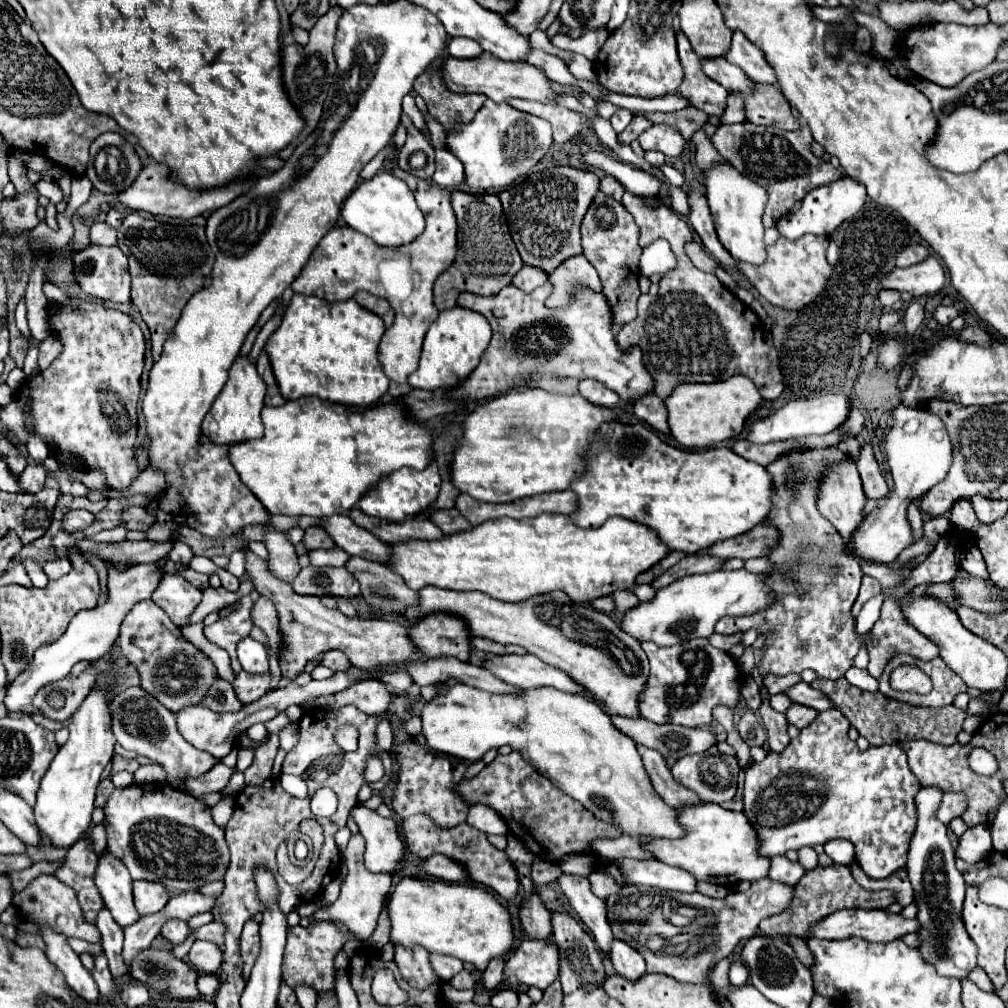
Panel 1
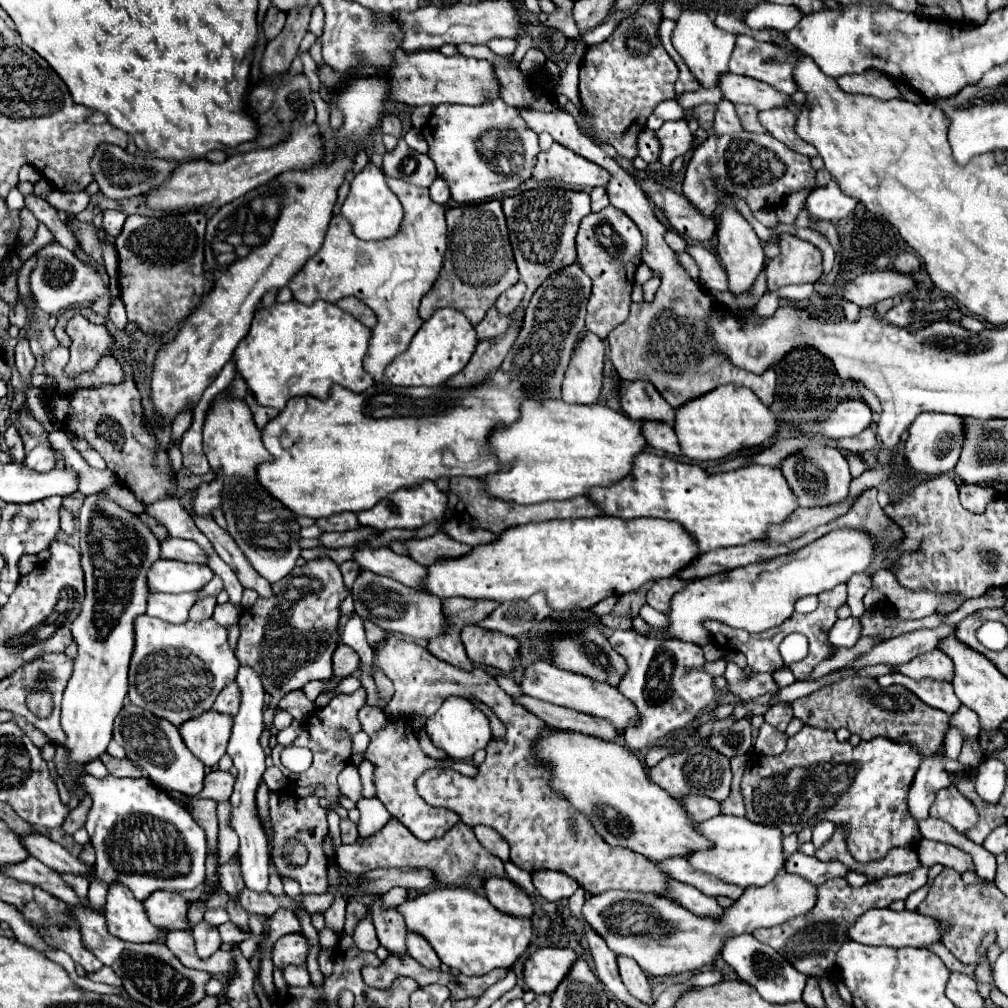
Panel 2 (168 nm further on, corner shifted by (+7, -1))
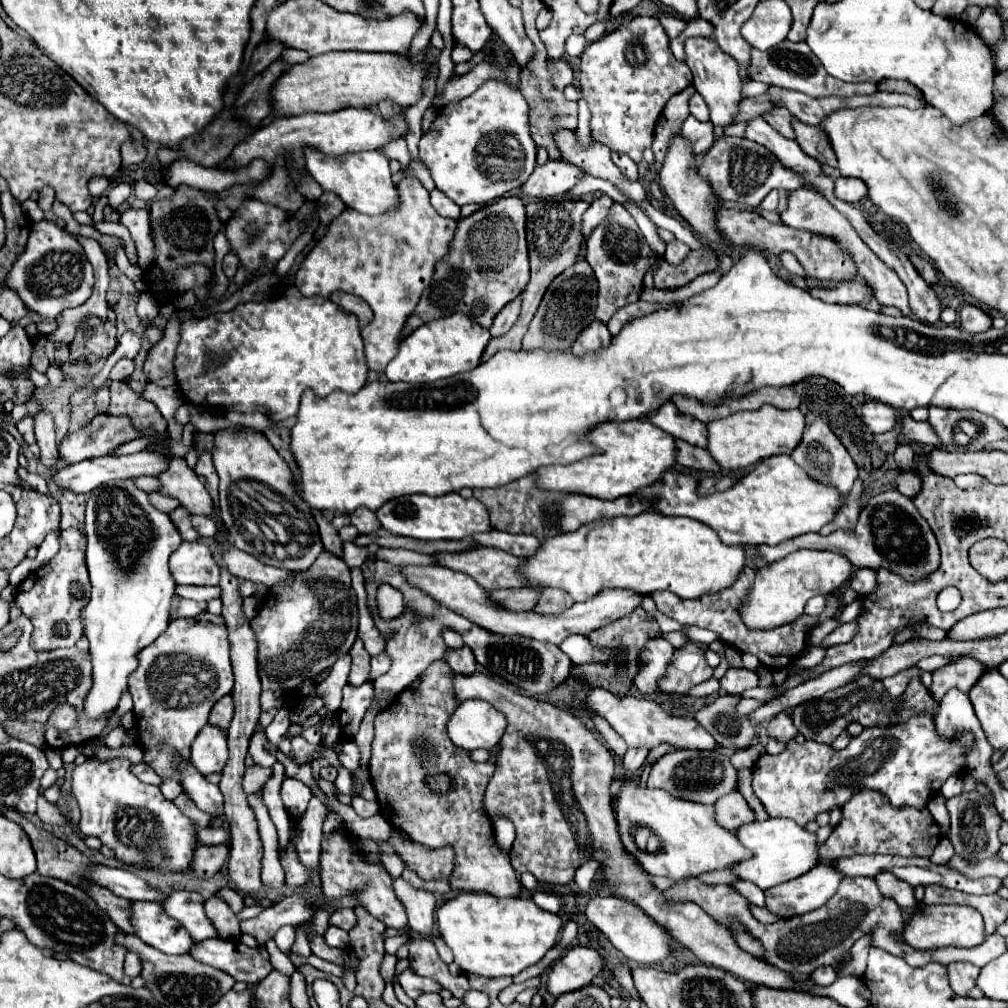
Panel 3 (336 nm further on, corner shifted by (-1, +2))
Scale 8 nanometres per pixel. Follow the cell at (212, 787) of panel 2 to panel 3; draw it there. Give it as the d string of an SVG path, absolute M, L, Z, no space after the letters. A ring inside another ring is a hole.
M258 765L246 767L246 773L242 777L242 789L244 789L244 793L246 795L256 793L256 789L260 789L270 775L272 775L272 769L264 769L264 767L258 767Z

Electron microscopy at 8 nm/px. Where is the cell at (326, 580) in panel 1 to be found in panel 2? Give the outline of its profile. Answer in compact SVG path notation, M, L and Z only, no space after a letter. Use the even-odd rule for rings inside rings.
M322 556L304 566L296 566L284 580L272 584L270 598L258 598L252 608L244 610L236 658L240 664L252 666L260 676L264 690L272 696L268 708L276 708L284 694L302 688L310 680L332 678L332 652L340 644L340 604L346 596L348 590L342 582L338 564ZM308 606L320 612L294 612L294 608L302 610Z

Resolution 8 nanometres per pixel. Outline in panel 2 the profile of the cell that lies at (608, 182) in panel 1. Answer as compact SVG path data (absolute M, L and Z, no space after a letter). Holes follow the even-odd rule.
M598 186L598 188L594 188L592 192L590 192L590 198L592 198L592 212L600 212L602 208L606 208L610 202L608 202L608 194L606 194L606 190L602 188L602 186Z

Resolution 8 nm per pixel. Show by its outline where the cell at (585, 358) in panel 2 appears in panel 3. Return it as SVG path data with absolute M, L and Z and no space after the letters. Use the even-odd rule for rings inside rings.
M594 319L592 325L588 325L588 329L584 329L584 333L580 333L580 337L576 339L576 345L572 345L572 353L578 357L588 355L588 353L598 353L608 343L612 343L612 335L610 335L608 327Z

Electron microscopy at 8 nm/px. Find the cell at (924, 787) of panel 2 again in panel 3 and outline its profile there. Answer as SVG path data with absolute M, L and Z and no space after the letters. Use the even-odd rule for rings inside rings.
M948 691L940 701L940 713L934 719L936 731L940 737L952 741L964 733L974 735L972 751L982 751L982 765L990 765L992 745L988 743L986 735L982 733L982 725L972 709L972 703L966 693L962 691Z

